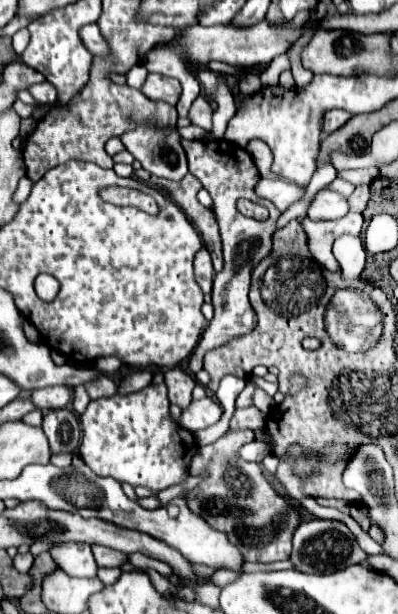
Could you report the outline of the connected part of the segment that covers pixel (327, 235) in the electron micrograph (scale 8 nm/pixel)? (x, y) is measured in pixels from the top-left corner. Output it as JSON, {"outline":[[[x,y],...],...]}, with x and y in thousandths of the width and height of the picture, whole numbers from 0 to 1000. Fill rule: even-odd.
{"outline":[[[761,353],[761,373],[766,373],[771,386],[776,386],[776,406],[781,406],[786,419],[807,432],[817,432],[827,441],[847,441],[852,438],[852,428],[847,428],[847,422],[832,412],[832,399],[837,399],[842,386],[862,379],[857,370],[867,370],[867,379],[897,379],[892,360],[887,360],[887,376],[882,376],[882,370],[877,370],[877,363],[867,357],[786,360],[781,353]]]}

